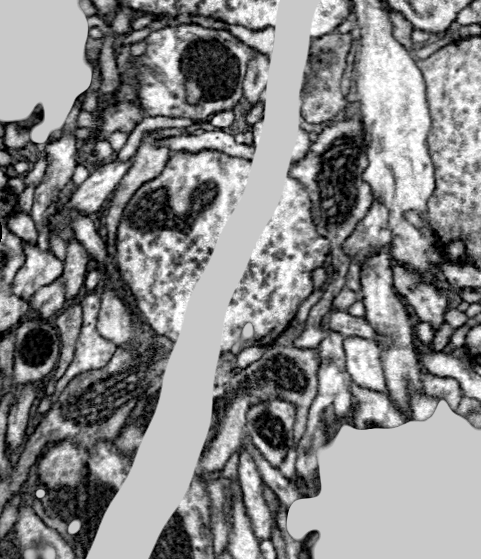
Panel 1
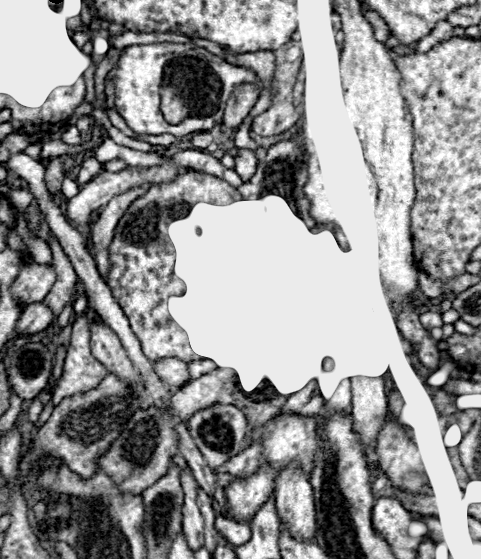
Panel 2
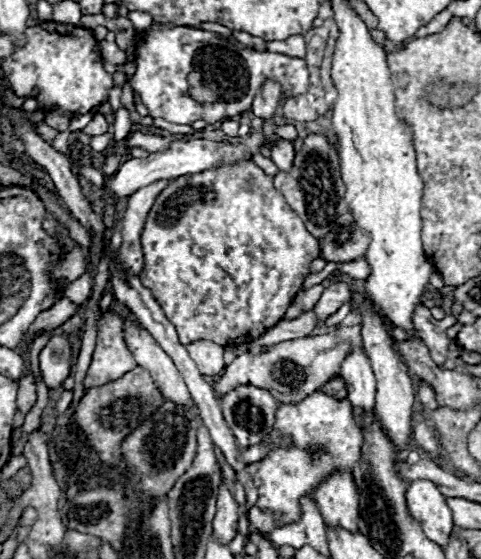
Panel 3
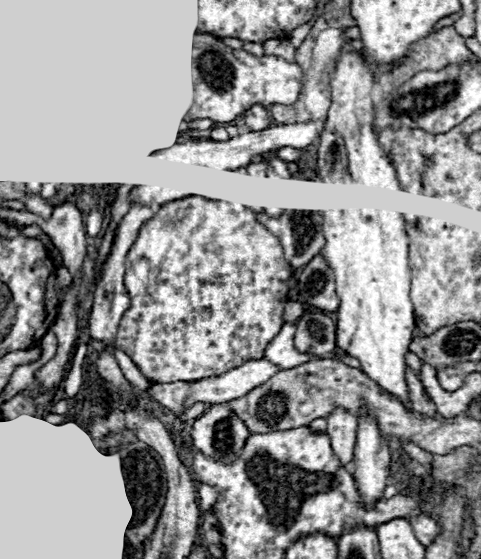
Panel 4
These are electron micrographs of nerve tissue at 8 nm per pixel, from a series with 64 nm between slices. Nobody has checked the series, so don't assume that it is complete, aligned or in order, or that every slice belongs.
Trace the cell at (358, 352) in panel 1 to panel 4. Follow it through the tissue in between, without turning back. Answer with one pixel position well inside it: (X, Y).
(341, 427)

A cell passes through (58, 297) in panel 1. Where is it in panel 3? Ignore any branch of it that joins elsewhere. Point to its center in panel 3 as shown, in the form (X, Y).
(64, 310)

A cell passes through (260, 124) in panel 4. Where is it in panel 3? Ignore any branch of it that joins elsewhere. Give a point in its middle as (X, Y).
(265, 103)

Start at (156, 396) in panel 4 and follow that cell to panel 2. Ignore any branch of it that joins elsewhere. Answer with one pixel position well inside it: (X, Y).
(174, 371)

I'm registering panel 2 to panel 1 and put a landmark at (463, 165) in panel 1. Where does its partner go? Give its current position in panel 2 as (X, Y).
(438, 171)

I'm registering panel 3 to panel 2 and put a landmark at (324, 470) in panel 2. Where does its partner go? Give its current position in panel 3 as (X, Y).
(359, 453)

